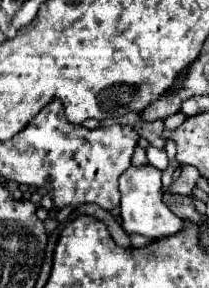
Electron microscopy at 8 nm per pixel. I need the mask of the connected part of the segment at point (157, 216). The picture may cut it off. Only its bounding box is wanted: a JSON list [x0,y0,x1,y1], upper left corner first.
[119,165,183,239]

